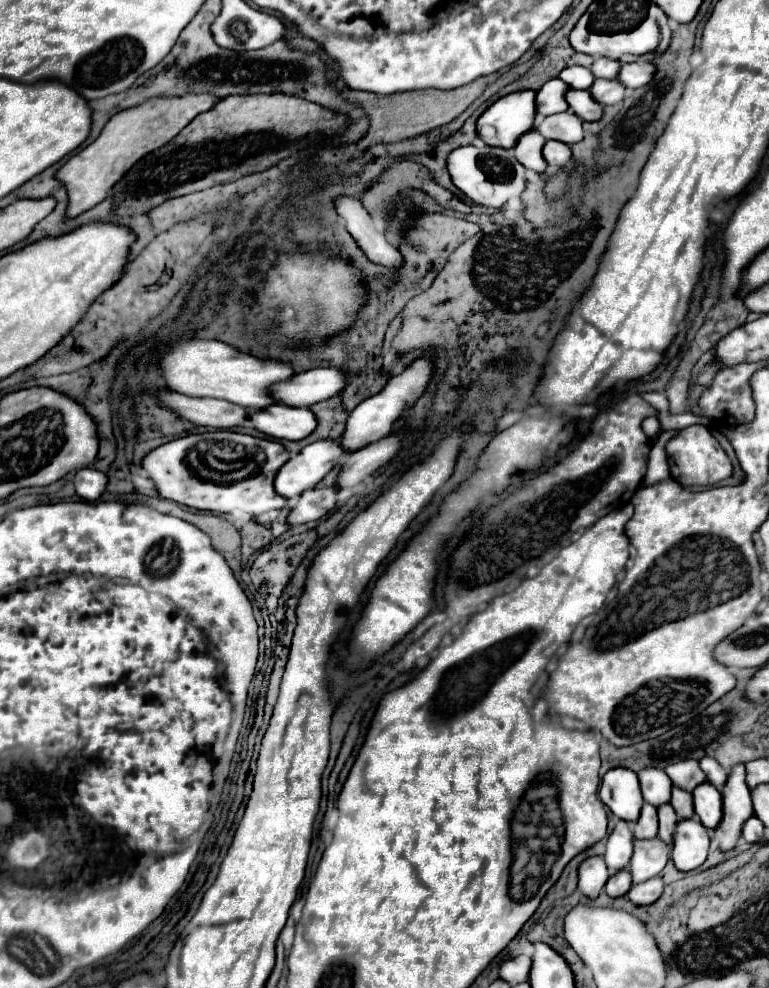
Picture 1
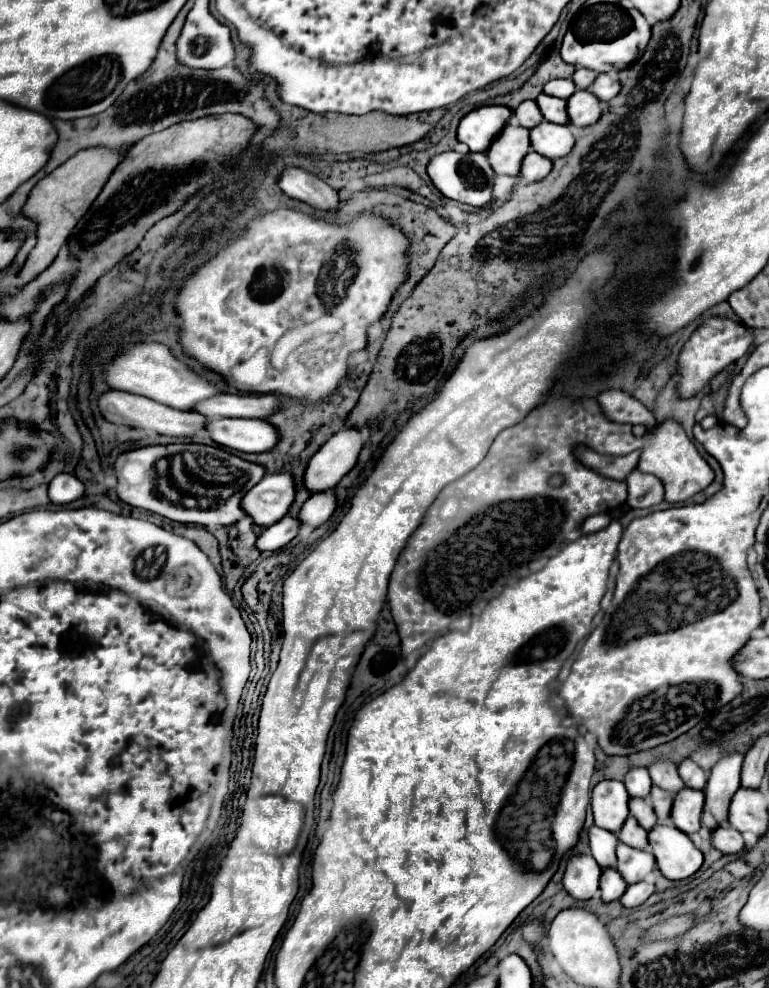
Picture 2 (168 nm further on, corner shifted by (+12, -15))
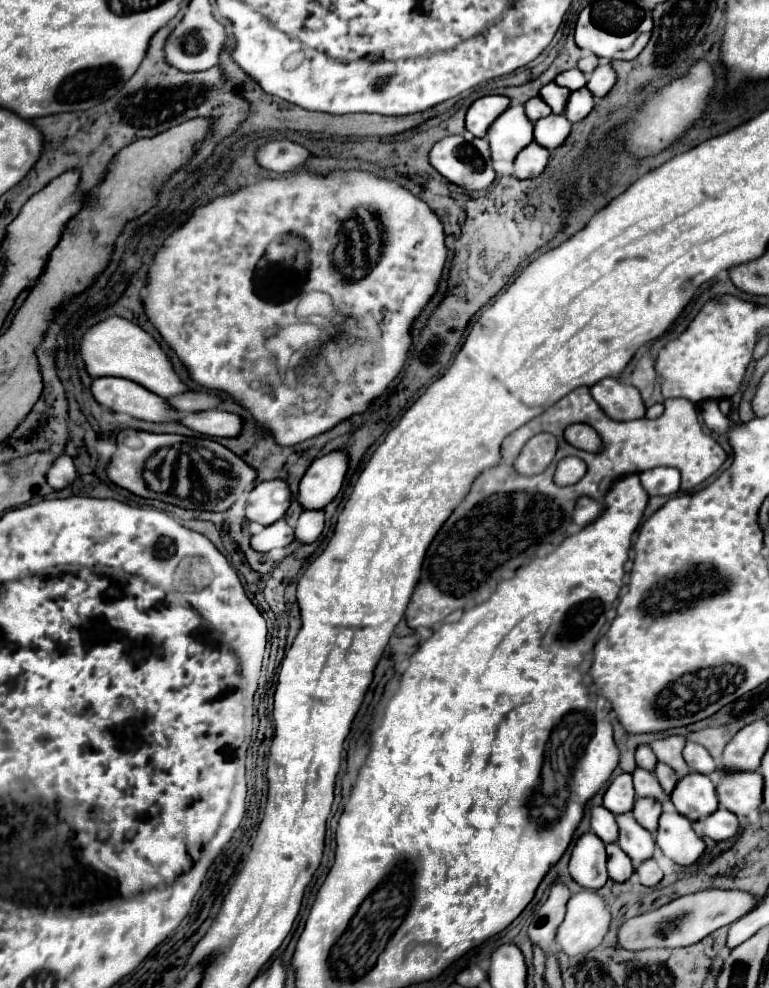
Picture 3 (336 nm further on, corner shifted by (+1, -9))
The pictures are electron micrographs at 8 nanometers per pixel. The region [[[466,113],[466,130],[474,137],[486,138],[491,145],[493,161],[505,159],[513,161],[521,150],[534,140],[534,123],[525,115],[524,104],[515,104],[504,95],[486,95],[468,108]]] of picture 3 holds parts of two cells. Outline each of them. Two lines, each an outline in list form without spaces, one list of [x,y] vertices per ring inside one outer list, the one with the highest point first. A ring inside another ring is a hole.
[[[486,95],[468,108],[466,113],[466,130],[469,135],[474,137],[486,138],[486,131],[491,123],[499,117],[511,104],[509,98],[504,95]]]
[[[511,102],[486,131],[493,161],[513,161],[534,140],[534,123],[525,115],[524,104]]]

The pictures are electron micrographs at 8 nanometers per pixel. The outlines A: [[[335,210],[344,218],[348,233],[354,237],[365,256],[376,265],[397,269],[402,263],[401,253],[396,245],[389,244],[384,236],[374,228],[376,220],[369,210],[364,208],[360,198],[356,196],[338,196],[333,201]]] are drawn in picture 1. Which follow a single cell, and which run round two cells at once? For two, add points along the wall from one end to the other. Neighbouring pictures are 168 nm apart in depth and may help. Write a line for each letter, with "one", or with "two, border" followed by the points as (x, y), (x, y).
A: one

